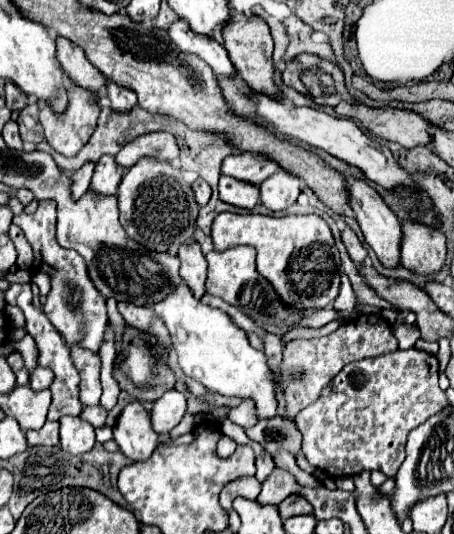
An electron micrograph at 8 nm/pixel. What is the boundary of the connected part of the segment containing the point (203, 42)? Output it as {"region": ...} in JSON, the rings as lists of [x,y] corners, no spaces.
{"region":[[[178,20],[176,24],[172,24],[172,30],[168,30],[168,34],[182,52],[196,54],[198,58],[202,58],[212,68],[216,78],[220,78],[220,76],[232,78],[232,80],[238,78],[238,72],[232,66],[224,44],[220,44],[214,36],[204,36],[204,34],[192,32],[184,20]]]}

